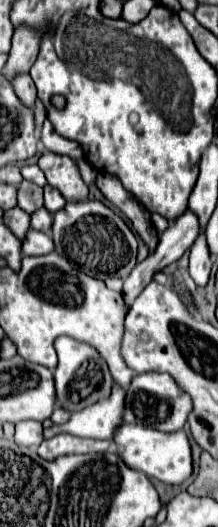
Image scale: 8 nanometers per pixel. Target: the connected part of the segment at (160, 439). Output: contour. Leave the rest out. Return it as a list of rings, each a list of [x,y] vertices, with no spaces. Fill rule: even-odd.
[[[120,424],[114,432],[114,444],[120,448],[120,458],[124,464],[132,470],[144,472],[146,476],[158,478],[166,484],[180,484],[192,474],[192,456],[190,456],[190,442],[184,430],[180,432],[158,432],[148,430],[144,426],[132,426],[132,424]]]

